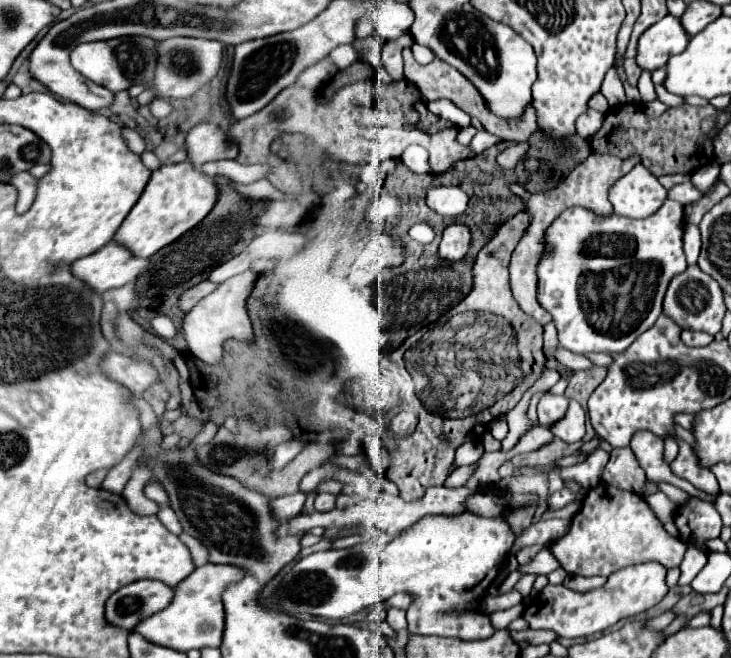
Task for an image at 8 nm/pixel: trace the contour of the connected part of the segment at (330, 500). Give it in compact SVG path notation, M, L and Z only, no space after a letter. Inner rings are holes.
M318 493L316 501L314 501L314 507L316 507L316 511L332 511L334 509L334 501L336 501L336 495Z

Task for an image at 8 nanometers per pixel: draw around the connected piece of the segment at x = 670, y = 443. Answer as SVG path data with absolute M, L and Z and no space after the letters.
M668 437L664 440L664 456L668 464L670 464L677 456L679 451L678 444L672 437Z

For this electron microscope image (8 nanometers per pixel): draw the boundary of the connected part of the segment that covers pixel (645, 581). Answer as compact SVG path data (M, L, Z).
M640 563L612 573L604 587L596 591L570 591L564 585L546 585L524 609L524 619L528 621L528 629L548 629L558 637L576 639L600 633L620 619L634 617L642 611L648 611L656 605L666 593L666 569L660 563Z

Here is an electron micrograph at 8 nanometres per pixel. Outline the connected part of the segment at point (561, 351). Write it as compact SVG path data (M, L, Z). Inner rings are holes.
M563 347L557 348L555 358L572 370L586 370L594 366L594 364L585 356L572 353Z

